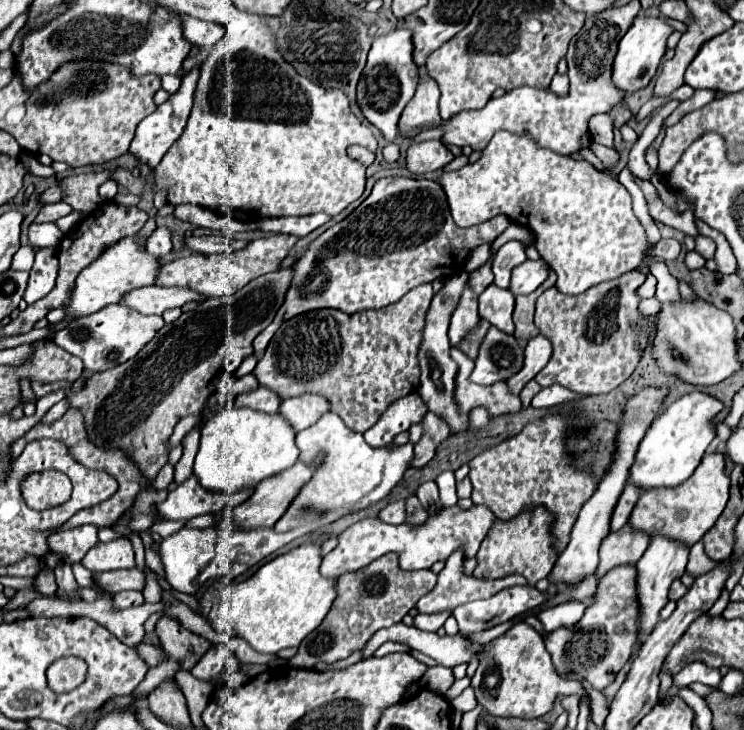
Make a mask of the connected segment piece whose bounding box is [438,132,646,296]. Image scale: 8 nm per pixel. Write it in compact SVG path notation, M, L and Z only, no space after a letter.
M498 132L474 164L466 164L456 172L444 172L438 180L448 196L452 218L458 226L474 226L498 214L506 214L512 222L536 234L536 248L540 256L556 270L556 288L564 294L576 296L590 286L616 278L624 272L642 266L646 250L646 234L640 220L632 212L632 198L628 190L606 172L598 172L586 160L560 156L548 148L536 146L528 136Z

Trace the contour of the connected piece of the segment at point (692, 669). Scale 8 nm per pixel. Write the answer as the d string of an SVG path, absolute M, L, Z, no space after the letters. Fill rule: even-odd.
M690 662L674 676L674 682L676 684L672 684L672 686L676 686L676 688L670 688L668 696L676 696L678 686L692 684L692 682L702 682L702 684L708 684L708 686L718 686L722 682L722 674L718 672L718 668L710 668L704 662Z

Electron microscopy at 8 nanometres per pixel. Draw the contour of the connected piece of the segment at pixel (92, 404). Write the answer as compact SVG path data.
M276 270L262 274L248 282L232 296L206 298L192 312L182 314L176 322L166 324L134 358L118 364L110 370L90 376L82 392L72 394L68 382L34 384L36 394L48 394L56 388L66 388L70 408L76 408L84 416L86 434L90 442L106 450L122 450L138 466L140 476L146 478L146 486L138 492L132 508L124 512L118 524L136 532L150 530L152 504L162 502L168 490L156 490L154 478L168 460L166 440L172 434L176 422L184 416L198 416L208 398L218 386L212 382L220 378L230 356L250 356L254 352L254 338L272 322L284 294L292 280L292 270Z

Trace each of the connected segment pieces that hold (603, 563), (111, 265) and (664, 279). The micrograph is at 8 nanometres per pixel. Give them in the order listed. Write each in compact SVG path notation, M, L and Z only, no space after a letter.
M628 524L614 534L610 532L600 546L600 564L596 570L596 578L602 578L614 566L636 564L638 558L648 548L648 542L650 542L648 534L636 532Z
M150 220L144 230L132 238L122 238L120 242L116 242L114 246L106 248L90 266L86 266L86 270L82 270L76 278L76 284L70 292L70 298L66 300L66 304L62 306L66 312L66 318L78 318L78 316L86 316L86 314L94 314L98 310L102 310L106 304L118 304L120 296L128 290L140 288L140 286L150 286L154 284L156 272L160 268L158 260L152 258L148 252L142 252L136 244L138 236L150 236L150 232L154 230L154 222Z
M648 258L646 260L648 264L648 270L656 276L658 280L658 288L656 288L656 298L660 302L666 302L666 300L676 300L678 298L678 280L668 272L668 266L664 262L658 262L654 258Z

